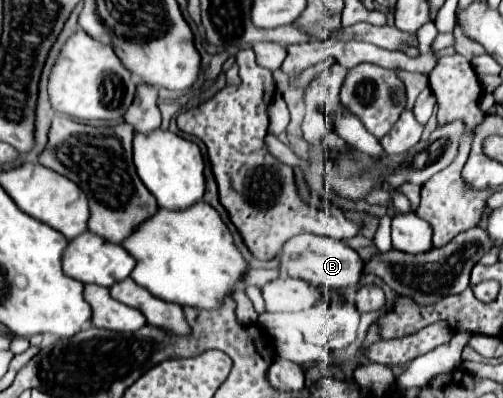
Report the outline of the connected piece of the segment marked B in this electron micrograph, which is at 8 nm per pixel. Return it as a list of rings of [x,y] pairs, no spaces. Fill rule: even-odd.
[[[296,235],[284,245],[282,271],[290,277],[300,277],[316,287],[330,287],[344,291],[346,287],[360,287],[364,273],[364,259],[346,243],[324,235]]]

